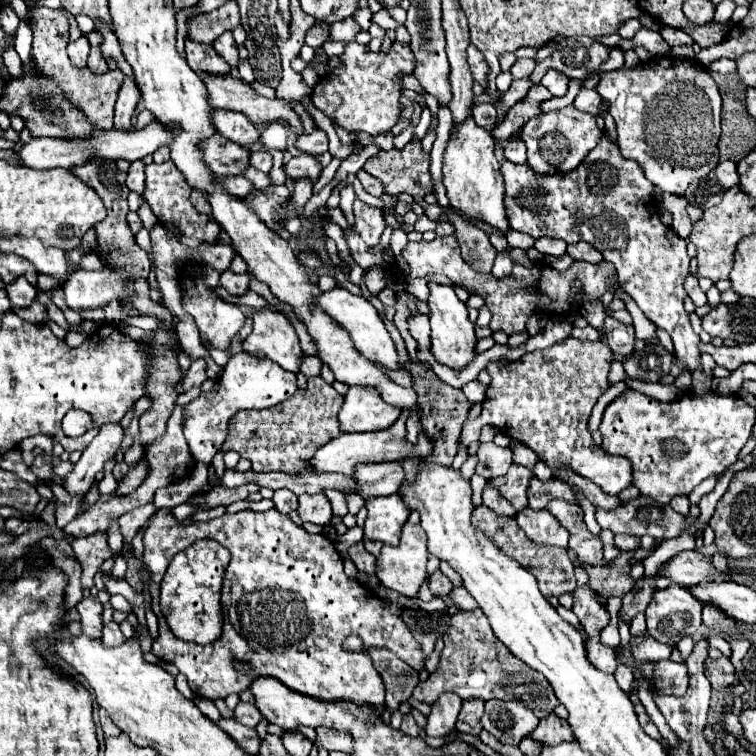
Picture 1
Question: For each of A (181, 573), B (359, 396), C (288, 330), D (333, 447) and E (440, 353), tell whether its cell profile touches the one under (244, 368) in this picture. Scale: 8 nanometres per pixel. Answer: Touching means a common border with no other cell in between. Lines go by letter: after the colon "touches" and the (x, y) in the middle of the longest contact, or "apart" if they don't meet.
A: apart
B: apart
C: touches (281, 366)
D: apart
E: apart

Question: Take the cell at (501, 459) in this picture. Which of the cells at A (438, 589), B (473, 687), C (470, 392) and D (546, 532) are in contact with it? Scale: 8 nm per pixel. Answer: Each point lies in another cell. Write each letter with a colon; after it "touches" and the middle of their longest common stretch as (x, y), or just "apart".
A: apart
B: apart
C: apart
D: apart

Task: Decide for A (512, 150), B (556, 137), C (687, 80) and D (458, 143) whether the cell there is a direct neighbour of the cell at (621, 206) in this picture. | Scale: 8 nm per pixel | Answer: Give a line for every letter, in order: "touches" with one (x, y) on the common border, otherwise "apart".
A: touches (515, 162)
B: touches (565, 170)
C: touches (635, 161)
D: touches (503, 195)

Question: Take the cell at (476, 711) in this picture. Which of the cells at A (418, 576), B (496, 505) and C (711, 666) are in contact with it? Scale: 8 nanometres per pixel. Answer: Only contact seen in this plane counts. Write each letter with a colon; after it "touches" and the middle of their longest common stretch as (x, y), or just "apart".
A: apart
B: apart
C: apart

